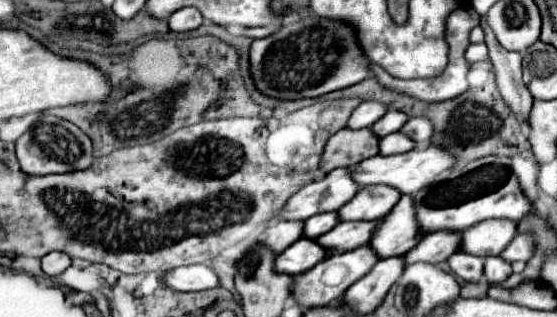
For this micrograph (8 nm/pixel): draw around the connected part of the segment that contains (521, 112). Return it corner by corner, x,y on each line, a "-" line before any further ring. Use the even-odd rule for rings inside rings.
482,18
482,28
486,32
486,46
488,54
494,64
494,74
496,74
496,84
498,90
504,98
504,102
510,106
510,110
516,114
520,124
528,126
528,114
532,110
532,96
526,90
526,84
522,82
522,56
518,52
508,52
504,50
488,24

